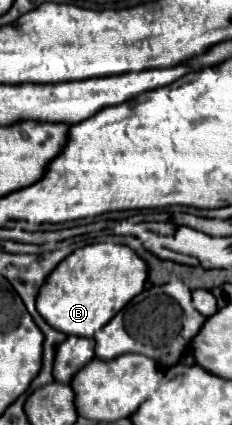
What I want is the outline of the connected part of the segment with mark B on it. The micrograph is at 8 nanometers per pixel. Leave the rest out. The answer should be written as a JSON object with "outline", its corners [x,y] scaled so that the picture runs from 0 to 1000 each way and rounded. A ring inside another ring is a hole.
{"outline":[[[384,574],[289,602],[177,673],[159,696],[159,734],[194,758],[289,791],[401,795],[573,696],[608,692],[642,631],[539,574]]]}

